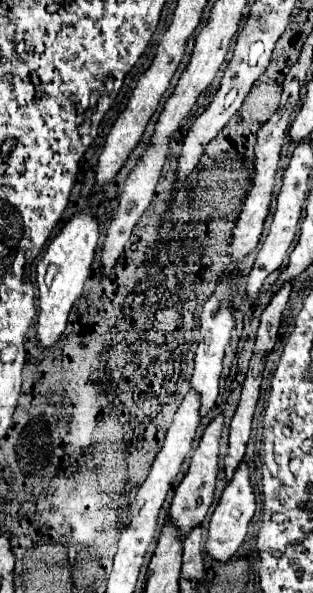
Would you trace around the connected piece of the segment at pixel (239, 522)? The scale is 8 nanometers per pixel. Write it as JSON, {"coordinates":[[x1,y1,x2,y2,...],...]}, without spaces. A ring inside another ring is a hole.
{"coordinates":[[245,460,239,462,239,468,235,468,233,478,227,482,219,504,211,516,209,522,209,540,207,540,207,554,215,560,229,560,233,558,233,554,237,552,237,548,241,546,245,534,247,534,247,526,255,514,255,494,253,494,253,486,249,480,251,472]]}

